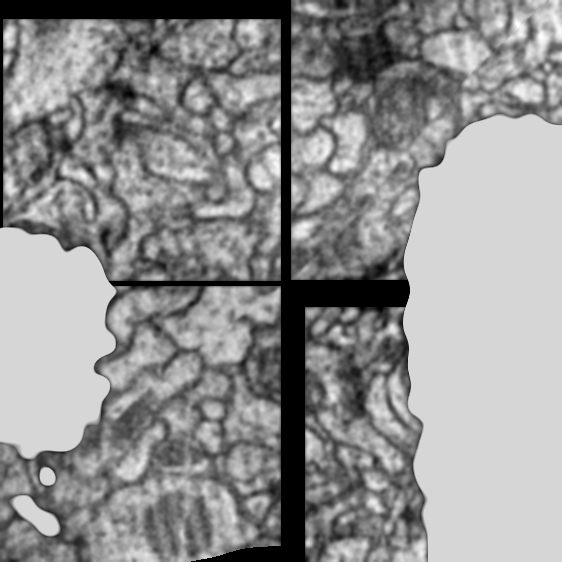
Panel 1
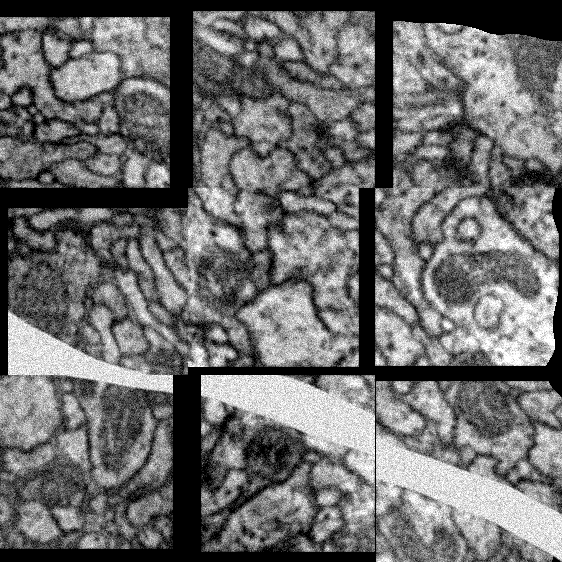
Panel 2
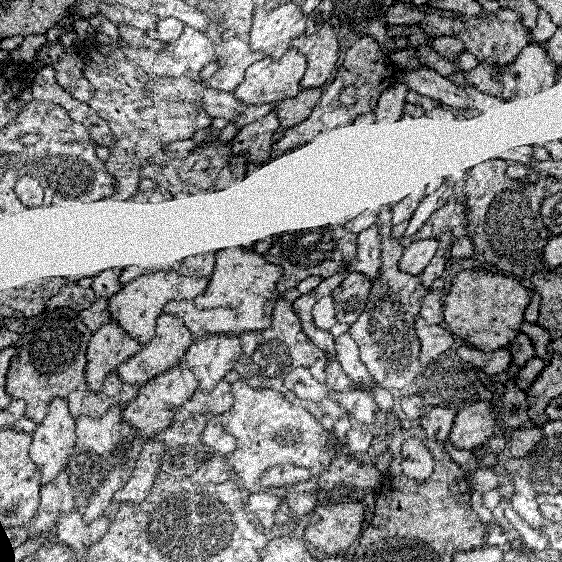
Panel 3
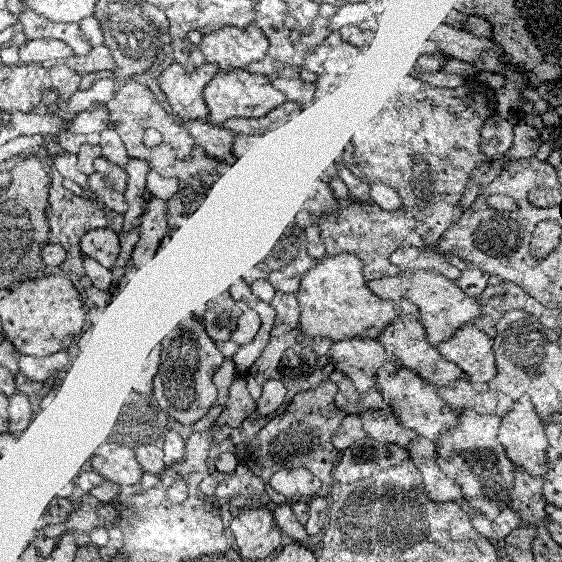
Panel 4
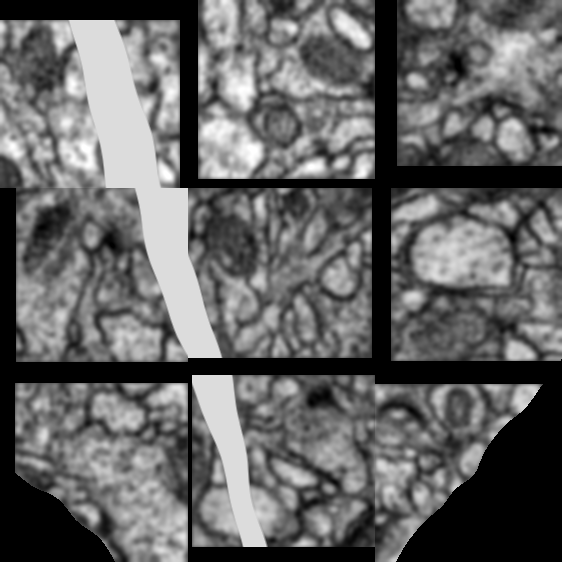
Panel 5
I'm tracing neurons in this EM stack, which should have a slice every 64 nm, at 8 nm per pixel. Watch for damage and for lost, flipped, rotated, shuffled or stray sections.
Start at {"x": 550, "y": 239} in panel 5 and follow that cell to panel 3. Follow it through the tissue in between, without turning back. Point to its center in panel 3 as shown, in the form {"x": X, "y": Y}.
{"x": 531, "y": 372}

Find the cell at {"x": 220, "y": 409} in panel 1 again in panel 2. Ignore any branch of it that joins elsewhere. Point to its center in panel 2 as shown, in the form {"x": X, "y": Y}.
{"x": 328, "y": 497}

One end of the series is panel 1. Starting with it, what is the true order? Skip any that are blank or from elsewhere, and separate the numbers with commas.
1, 2, 3, 4, 5

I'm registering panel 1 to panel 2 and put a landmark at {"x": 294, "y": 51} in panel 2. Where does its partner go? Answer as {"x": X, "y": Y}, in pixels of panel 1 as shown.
{"x": 276, "y": 44}

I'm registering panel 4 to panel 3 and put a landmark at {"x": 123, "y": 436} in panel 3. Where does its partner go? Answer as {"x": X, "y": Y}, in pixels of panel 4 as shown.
{"x": 451, "y": 427}

